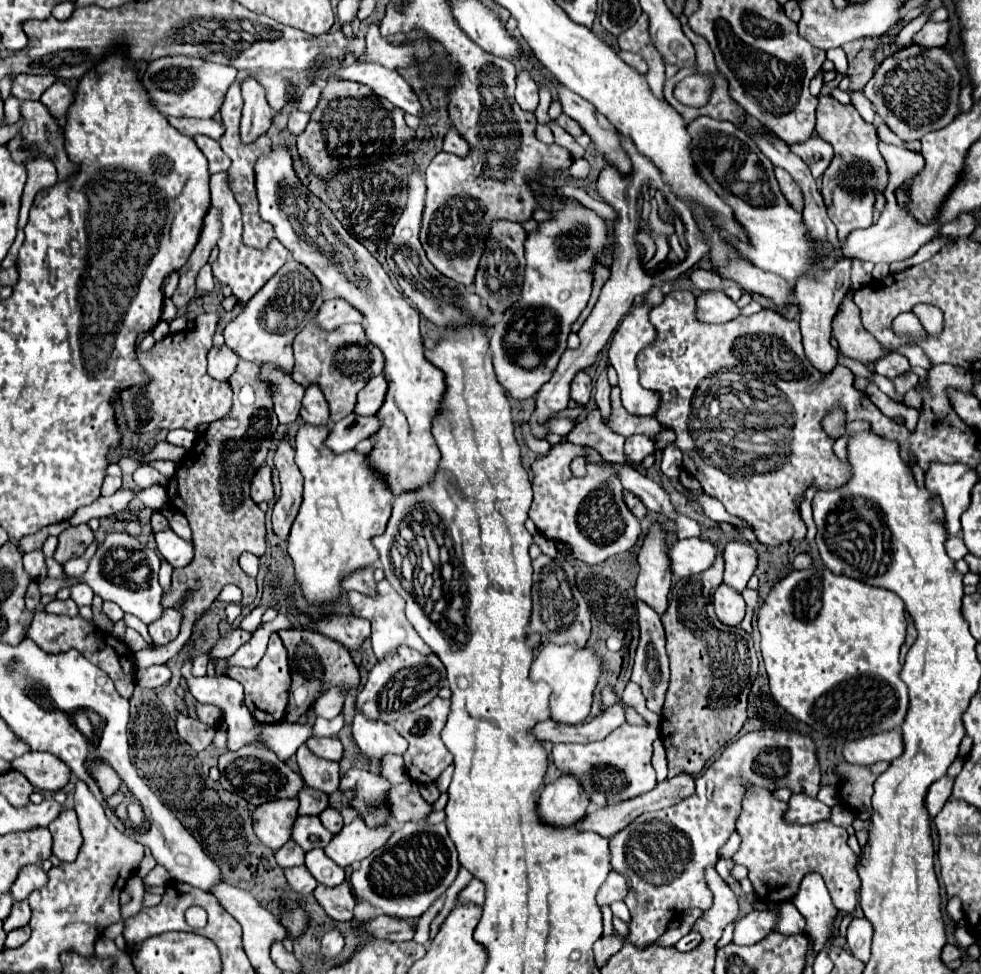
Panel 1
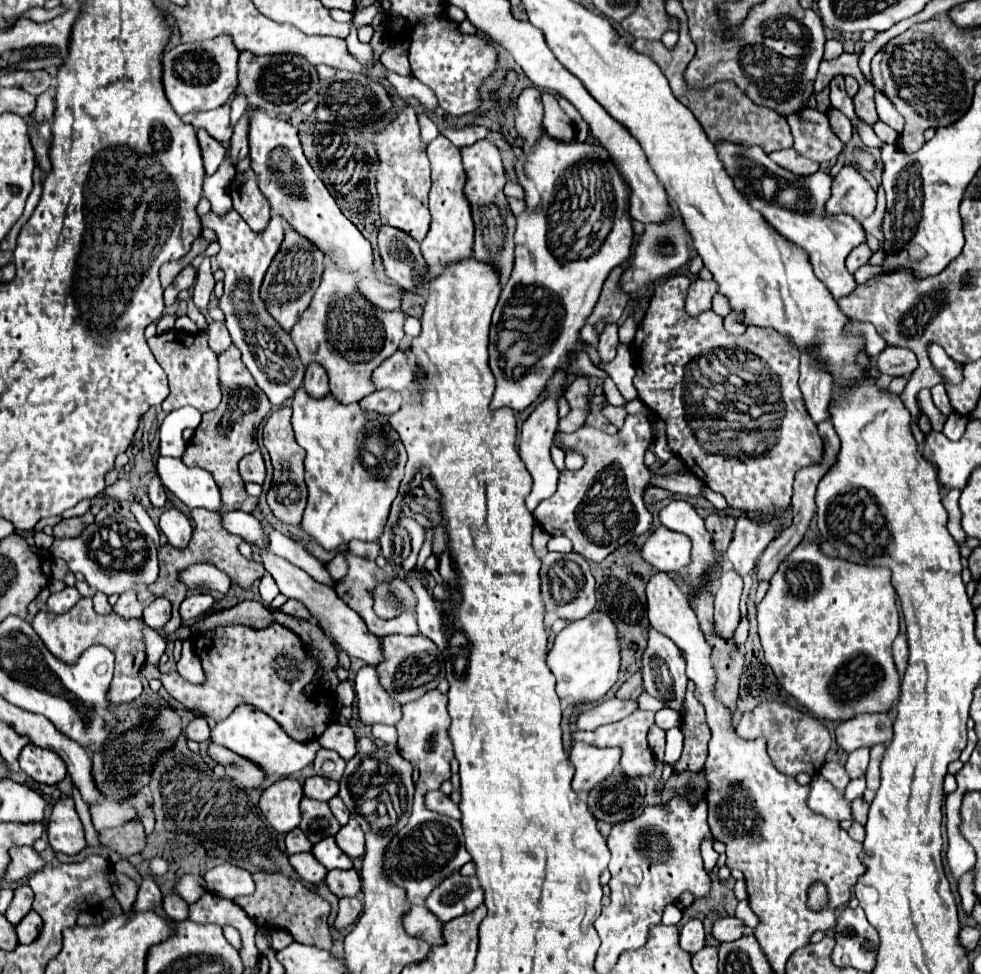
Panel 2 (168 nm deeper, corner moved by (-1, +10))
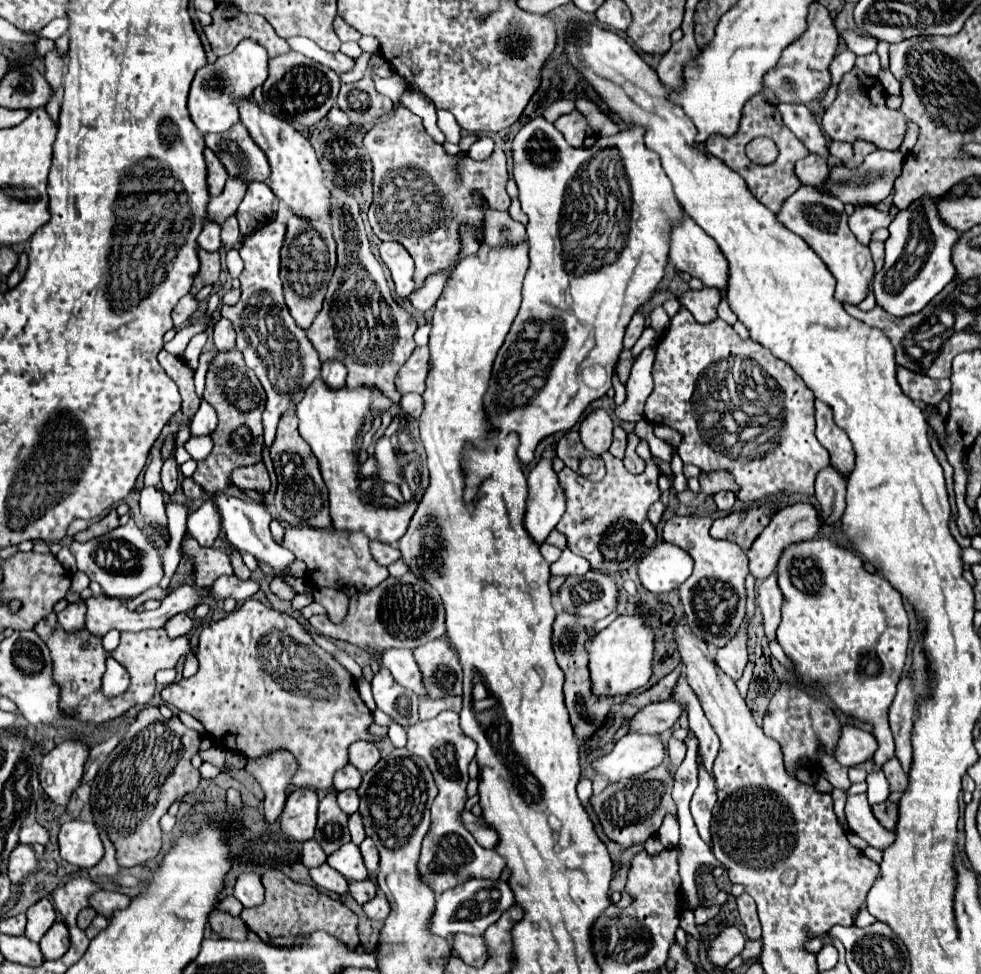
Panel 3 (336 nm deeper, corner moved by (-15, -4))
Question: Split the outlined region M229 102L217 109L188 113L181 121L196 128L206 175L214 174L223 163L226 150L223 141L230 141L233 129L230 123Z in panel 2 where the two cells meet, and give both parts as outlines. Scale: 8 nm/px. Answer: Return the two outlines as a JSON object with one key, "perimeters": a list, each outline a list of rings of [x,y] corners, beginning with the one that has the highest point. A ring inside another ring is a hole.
{"perimeters":[[[[228,102],[217,109],[188,113],[180,118],[182,122],[186,122],[196,129],[207,130],[215,141],[223,143],[223,141],[230,141],[234,129],[229,120],[231,111],[229,106]]],[[[196,129],[198,142],[201,147],[202,161],[206,175],[214,174],[223,163],[226,150],[224,144],[215,141],[205,129]]]]}

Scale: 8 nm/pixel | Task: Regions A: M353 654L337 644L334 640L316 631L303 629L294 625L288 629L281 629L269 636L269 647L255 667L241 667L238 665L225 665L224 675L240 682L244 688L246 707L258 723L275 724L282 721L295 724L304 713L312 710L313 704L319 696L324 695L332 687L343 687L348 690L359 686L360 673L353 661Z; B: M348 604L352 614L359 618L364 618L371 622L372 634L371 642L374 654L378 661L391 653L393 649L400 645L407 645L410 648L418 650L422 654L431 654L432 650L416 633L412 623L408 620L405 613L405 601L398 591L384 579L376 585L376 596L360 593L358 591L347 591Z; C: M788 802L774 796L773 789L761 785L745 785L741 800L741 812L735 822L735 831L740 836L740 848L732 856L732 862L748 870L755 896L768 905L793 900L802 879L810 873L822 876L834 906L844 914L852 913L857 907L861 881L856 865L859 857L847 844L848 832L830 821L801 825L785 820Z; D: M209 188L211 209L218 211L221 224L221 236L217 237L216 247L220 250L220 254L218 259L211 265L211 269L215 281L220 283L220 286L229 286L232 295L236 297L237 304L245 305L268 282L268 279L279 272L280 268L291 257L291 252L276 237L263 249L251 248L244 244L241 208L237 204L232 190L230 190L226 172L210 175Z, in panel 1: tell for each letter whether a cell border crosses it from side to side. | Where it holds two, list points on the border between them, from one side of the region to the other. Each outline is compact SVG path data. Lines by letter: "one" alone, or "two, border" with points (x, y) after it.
A: two, border (277, 632), (288, 656), (291, 674), (284, 720)
B: one
C: one
D: one

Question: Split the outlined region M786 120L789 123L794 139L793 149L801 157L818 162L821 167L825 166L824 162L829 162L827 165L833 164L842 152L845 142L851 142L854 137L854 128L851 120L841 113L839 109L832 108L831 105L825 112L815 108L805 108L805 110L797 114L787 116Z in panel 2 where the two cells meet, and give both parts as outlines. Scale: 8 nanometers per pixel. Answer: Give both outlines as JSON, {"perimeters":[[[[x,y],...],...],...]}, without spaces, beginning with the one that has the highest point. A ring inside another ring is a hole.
{"perimeters":[[[[831,105],[825,112],[809,107],[786,118],[794,139],[793,149],[821,167],[825,166],[824,162],[833,164],[845,146],[831,128],[831,110]]],[[[832,108],[831,112],[829,112],[829,120],[833,132],[835,132],[835,135],[841,140],[841,143],[852,141],[854,128],[851,120],[849,120],[845,114],[841,113],[837,108]]]]}

